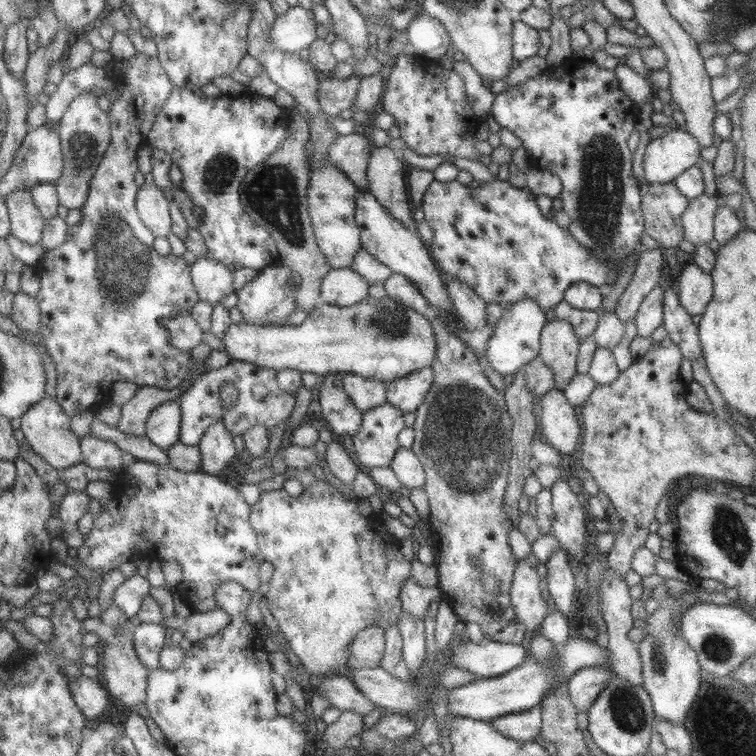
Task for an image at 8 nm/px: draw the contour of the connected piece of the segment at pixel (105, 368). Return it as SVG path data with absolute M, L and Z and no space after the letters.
M138 53L128 59L128 67L116 73L115 78L120 82L124 82L124 87L121 88L121 97L113 101L113 140L110 149L102 161L95 179L92 181L89 199L84 205L83 211L85 219L78 225L70 227L68 240L59 249L47 250L44 258L36 265L35 270L41 277L41 289L37 299L40 301L43 310L43 327L41 328L40 338L44 346L48 349L51 357L57 366L59 374L59 385L57 386L58 399L66 413L70 417L80 416L82 412L96 411L104 405L113 391L114 382L134 382L140 386L150 386L162 389L180 390L184 385L184 381L188 380L190 373L196 369L194 364L193 352L180 352L174 344L172 344L171 329L167 325L167 321L176 318L178 315L186 311L192 311L193 308L201 301L201 294L195 285L193 277L193 265L191 265L185 257L182 256L161 256L156 250L156 233L145 223L141 212L139 211L139 192L142 185L136 182L138 171L141 170L139 163L140 151L144 146L149 144L149 134L159 120L159 116L163 112L164 105L170 100L175 84L172 77L168 74L167 68L164 66L163 60L157 57L151 57Z

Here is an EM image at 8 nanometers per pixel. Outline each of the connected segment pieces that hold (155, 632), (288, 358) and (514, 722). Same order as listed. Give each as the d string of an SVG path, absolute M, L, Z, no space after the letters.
M164 623L140 624L135 631L135 645L144 664L153 671L161 668L163 650L170 643L170 630Z
M392 297L374 298L354 306L336 306L323 302L301 325L262 326L246 322L234 323L223 338L227 353L237 364L255 364L278 371L286 369L310 372L323 379L328 374L354 373L368 380L382 380L388 384L412 375L424 368L434 367L439 356L439 338L433 322L422 312L408 307Z
M539 705L492 720L497 729L514 740L530 742L541 736L543 718Z

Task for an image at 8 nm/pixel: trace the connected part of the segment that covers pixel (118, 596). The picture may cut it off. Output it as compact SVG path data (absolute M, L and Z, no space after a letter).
M136 573L127 577L114 593L114 602L117 606L124 610L128 619L138 616L138 612L142 610L142 604L146 602L146 598L150 596L152 584L146 576Z

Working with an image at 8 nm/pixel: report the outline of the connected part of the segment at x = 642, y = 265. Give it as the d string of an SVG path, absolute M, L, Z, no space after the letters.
M644 248L637 260L635 273L629 285L620 295L615 308L615 315L626 322L636 316L646 295L661 283L661 268L663 265L662 251Z

